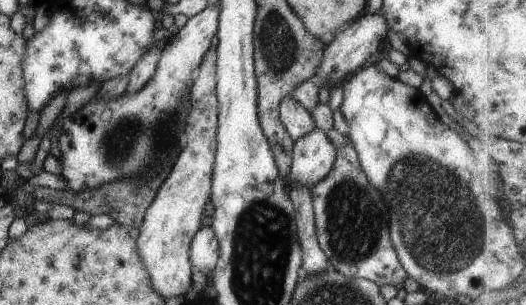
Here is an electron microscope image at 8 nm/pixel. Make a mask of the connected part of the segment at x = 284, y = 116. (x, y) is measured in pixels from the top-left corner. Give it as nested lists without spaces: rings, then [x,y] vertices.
[[[289,94],[278,103],[278,118],[293,141],[315,128],[310,113]]]

